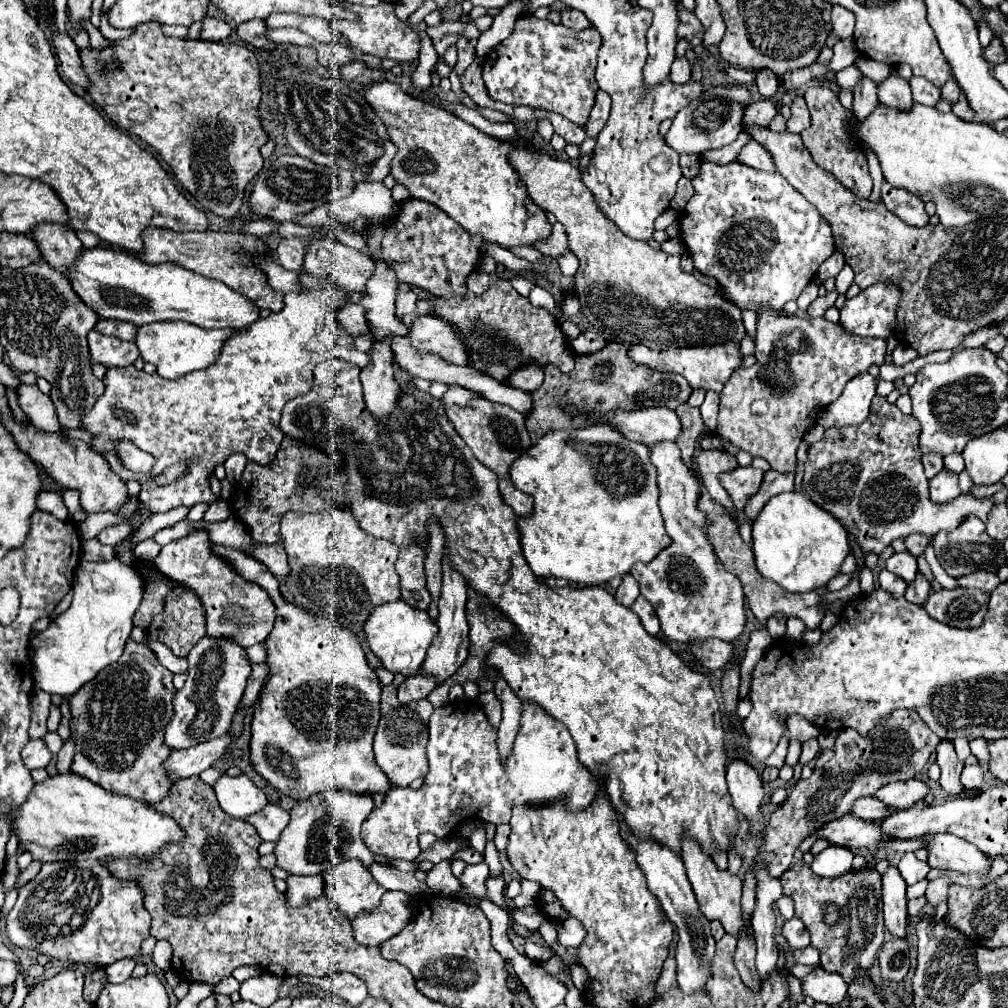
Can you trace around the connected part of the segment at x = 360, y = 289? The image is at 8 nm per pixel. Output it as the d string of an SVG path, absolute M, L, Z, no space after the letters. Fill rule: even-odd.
M338 239L314 241L304 257L304 271L316 277L329 277L354 299L364 295L374 261L362 251L342 245Z

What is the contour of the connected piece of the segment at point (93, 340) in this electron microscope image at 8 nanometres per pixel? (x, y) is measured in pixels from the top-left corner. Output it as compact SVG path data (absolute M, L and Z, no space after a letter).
M96 329L88 333L88 347L90 361L100 363L104 367L128 367L140 357L134 343L96 333Z

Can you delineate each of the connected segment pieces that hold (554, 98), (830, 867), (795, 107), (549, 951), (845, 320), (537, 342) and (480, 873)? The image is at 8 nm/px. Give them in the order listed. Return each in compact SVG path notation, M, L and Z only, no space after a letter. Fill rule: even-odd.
M534 15L520 17L516 21L516 33L486 57L484 83L488 95L494 101L508 105L528 105L554 111L584 125L598 91L594 79L598 47L600 33L592 27L586 31L572 31L564 25L554 25L548 19L536 19Z
M830 845L828 849L820 851L814 861L812 869L816 875L822 877L840 877L852 869L854 853L850 849L840 849L838 845Z
M794 97L792 105L792 117L788 119L788 129L790 133L802 133L802 129L806 129L810 125L810 113L806 107L806 101L802 97Z
M526 941L524 951L526 951L526 957L530 961L536 961L536 963L544 963L544 961L548 961L554 955L554 949L552 947L538 945L538 943L532 943L532 941Z
M876 283L870 285L868 289L860 291L856 297L846 299L846 305L840 309L840 325L848 331L848 333L856 333L862 337L880 337L880 339L888 339L896 325L896 313L898 313L898 303L902 297L902 289L896 287L894 283Z
M500 279L500 285L498 281L492 281L482 297L468 291L462 297L418 301L418 313L426 313L426 309L432 309L442 319L454 323L472 351L472 367L498 381L508 377L528 359L534 359L540 365L554 363L564 373L574 369L574 355L558 321L552 319L550 311L544 307L534 307L530 299L522 297L506 279Z
M478 863L478 865L468 865L460 877L462 887L466 887L466 891L478 899L486 897L486 887L484 881L488 877L488 865L486 863Z

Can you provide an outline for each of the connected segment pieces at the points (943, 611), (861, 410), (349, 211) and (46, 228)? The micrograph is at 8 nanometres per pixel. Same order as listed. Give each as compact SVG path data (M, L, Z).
M942 589L928 597L926 611L940 623L950 627L976 629L988 611L990 593L982 589Z
M860 373L846 383L842 395L830 403L818 417L826 429L862 423L870 413L870 403L876 395L876 381L870 373Z
M362 181L360 185L356 185L354 193L350 197L344 197L344 199L338 199L338 201L332 201L332 203L324 203L308 213L304 213L304 217L294 217L292 221L296 225L302 225L302 227L322 227L322 229L330 229L330 227L336 227L336 225L346 225L350 221L354 221L358 215L364 215L368 221L390 221L396 213L396 203L392 199L392 191L382 183L382 181Z
M52 223L36 227L34 241L38 243L46 263L50 263L54 269L62 273L68 273L68 269L76 263L76 257L84 253L84 245L72 229Z

